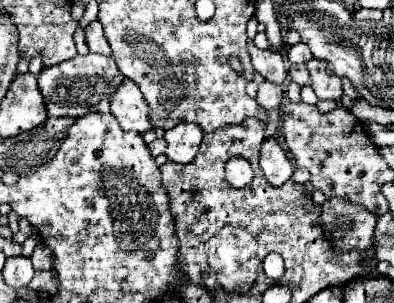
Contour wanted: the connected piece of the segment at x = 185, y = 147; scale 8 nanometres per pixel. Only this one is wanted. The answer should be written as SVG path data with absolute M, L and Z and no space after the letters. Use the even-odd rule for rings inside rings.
M179 123L177 127L165 131L167 141L165 155L175 163L189 163L197 155L201 139L203 139L201 127L195 127L195 123Z

